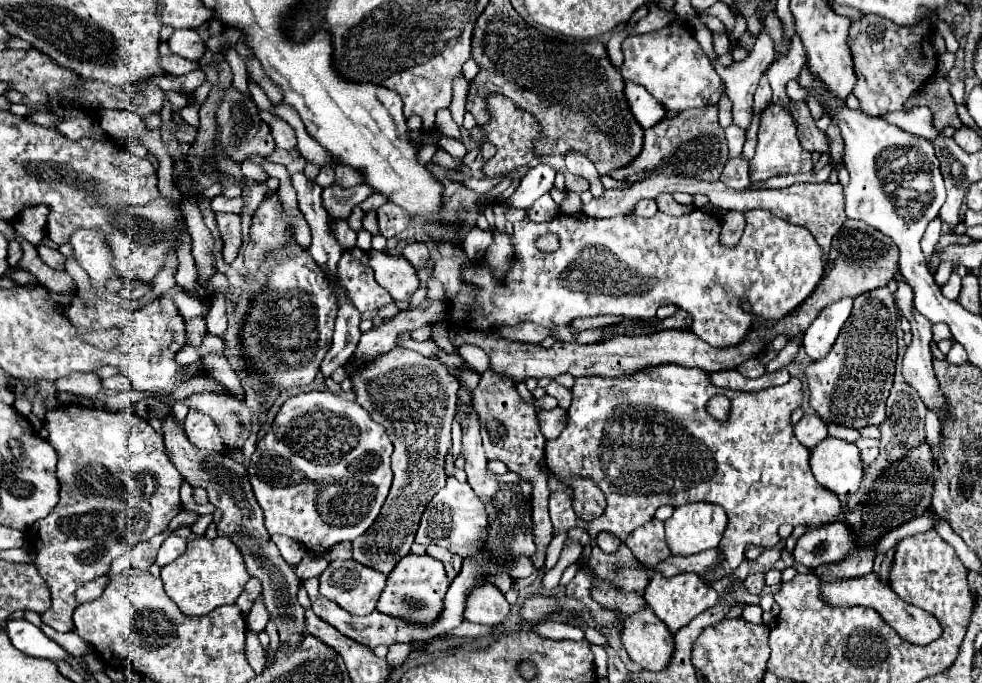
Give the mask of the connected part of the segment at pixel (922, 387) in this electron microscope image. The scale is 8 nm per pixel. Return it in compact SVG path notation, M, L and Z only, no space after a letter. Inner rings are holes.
M898 274L898 292L896 292L896 304L898 304L898 310L908 318L908 322L912 324L912 344L908 346L903 360L902 360L902 374L904 380L918 392L918 396L922 398L922 402L926 404L926 408L930 408L942 422L952 422L952 412L950 412L950 400L948 396L942 392L940 384L938 384L938 378L932 370L932 354L930 354L930 340L932 340L932 324L930 320L922 318L914 306L912 306L912 300L914 300L914 294L908 284L902 282L902 276Z

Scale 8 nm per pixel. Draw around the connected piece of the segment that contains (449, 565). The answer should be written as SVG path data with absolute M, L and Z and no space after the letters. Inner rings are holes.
M428 546L428 548L426 548L426 554L430 554L430 556L438 558L438 560L444 564L446 574L448 574L448 578L450 578L450 580L454 580L454 578L456 578L456 574L460 572L462 558L460 558L458 554L452 554L452 552L448 552L446 548L440 548L440 546Z

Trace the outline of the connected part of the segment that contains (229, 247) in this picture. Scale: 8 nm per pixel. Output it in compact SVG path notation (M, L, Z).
M216 212L216 224L222 238L222 260L226 264L232 264L242 244L240 242L240 216Z

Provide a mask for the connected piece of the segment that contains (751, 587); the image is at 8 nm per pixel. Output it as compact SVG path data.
M752 574L744 580L744 588L750 594L760 594L760 590L764 588L764 574Z

